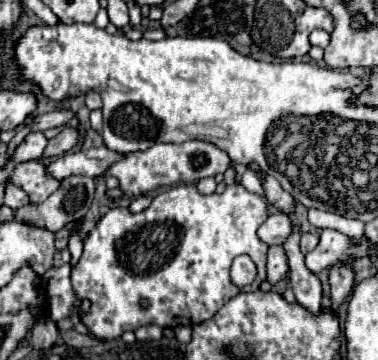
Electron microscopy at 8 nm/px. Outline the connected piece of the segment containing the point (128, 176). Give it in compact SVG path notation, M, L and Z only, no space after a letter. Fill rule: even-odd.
M188 140L182 144L154 144L144 152L130 152L122 160L118 160L118 164L112 164L106 170L106 176L102 178L116 176L120 182L120 190L124 192L124 198L138 198L160 186L172 186L178 182L194 184L200 178L224 174L230 166L232 166L230 156L216 144L204 140Z

